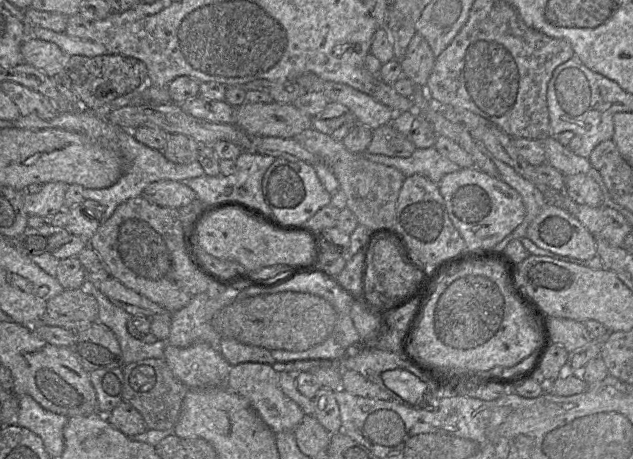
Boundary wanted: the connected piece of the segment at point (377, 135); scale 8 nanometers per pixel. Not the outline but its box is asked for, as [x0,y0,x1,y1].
[366,124,416,158]

